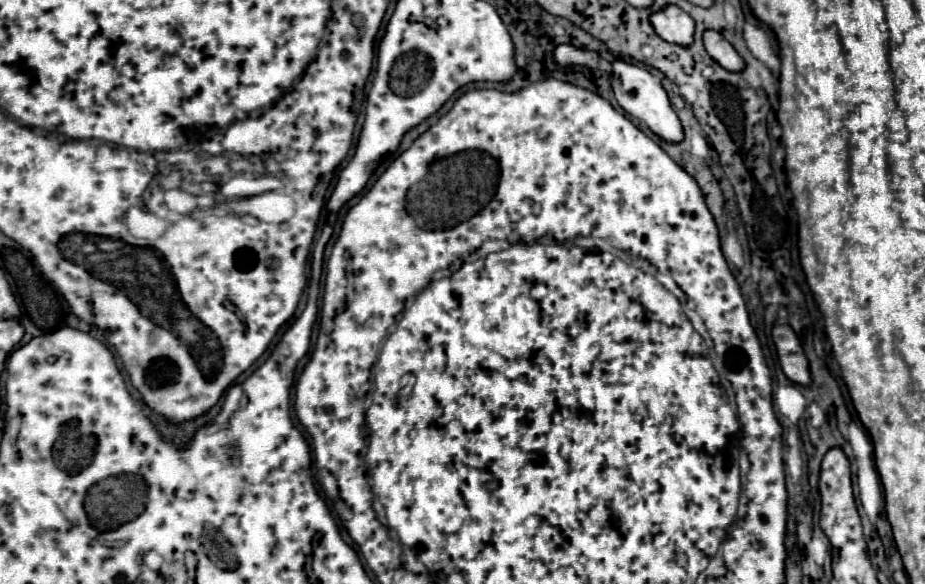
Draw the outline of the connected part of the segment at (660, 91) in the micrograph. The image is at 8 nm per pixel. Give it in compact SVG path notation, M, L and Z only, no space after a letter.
M615 61L613 63L613 75L611 75L611 87L615 93L617 103L633 117L637 117L639 121L643 121L655 135L659 135L665 141L671 143L679 143L683 139L683 129L681 129L681 121L675 115L671 101L667 97L667 91L663 89L661 81L657 77L653 77L646 66L631 65L625 61Z

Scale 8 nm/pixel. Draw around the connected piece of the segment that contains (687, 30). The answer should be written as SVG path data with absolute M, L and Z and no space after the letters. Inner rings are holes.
M667 5L649 17L655 33L667 43L689 45L693 43L693 19L677 5Z

